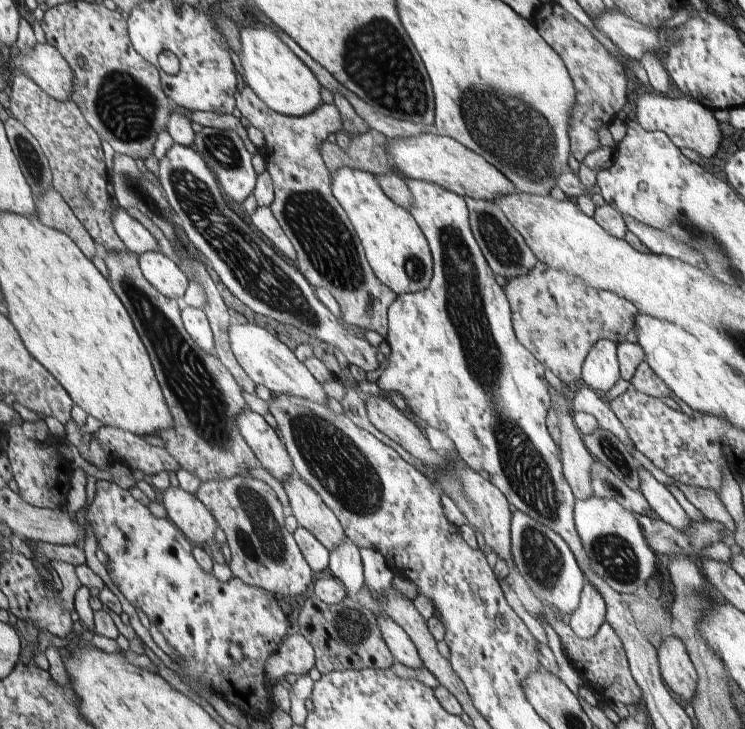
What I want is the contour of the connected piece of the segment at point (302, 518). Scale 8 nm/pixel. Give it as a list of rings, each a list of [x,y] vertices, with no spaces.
[[[296,472],[282,484],[298,526],[311,532],[329,552],[338,548],[345,539],[345,532],[336,515],[324,504],[323,498]]]

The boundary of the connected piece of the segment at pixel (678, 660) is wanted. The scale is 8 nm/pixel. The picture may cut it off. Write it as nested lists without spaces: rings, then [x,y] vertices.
[[[674,636],[662,640],[657,657],[662,680],[674,694],[691,703],[697,693],[699,676],[684,643]]]

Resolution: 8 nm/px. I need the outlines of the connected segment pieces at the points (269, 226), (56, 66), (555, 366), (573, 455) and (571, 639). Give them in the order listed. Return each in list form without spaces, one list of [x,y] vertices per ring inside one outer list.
[[[258,206],[250,218],[255,227],[266,236],[266,240],[274,245],[274,248],[277,248],[284,256],[295,260],[296,251],[269,206]]]
[[[37,42],[30,53],[12,51],[11,67],[24,71],[56,100],[72,101],[75,72],[54,45]]]
[[[538,261],[526,274],[507,279],[504,288],[513,307],[513,328],[516,330],[517,339],[539,361],[542,361],[548,370],[552,370],[563,384],[580,380],[583,362],[590,349],[599,340],[608,339],[616,344],[622,343],[630,334],[634,326],[633,318],[638,313],[634,304],[624,297],[612,291],[600,291],[588,287],[581,282],[580,278],[553,269],[542,261]]]
[[[555,389],[553,399],[555,411],[559,418],[561,430],[562,464],[565,466],[566,480],[569,480],[570,488],[576,494],[576,498],[584,499],[594,496],[591,485],[591,466],[594,456],[583,443],[582,434],[573,423],[573,418],[567,411],[567,403],[564,399],[564,392],[560,395]]]
[[[541,601],[546,608],[546,618],[549,624],[558,634],[561,640],[561,646],[566,650],[566,654],[570,657],[570,661],[575,666],[576,672],[586,682],[586,686],[590,685],[592,692],[596,692],[602,696],[605,702],[622,702],[627,707],[641,704],[642,689],[632,676],[627,654],[622,644],[621,638],[616,634],[616,631],[604,621],[600,630],[591,639],[582,639],[578,637],[570,625],[565,624],[563,619],[552,605],[546,605]]]

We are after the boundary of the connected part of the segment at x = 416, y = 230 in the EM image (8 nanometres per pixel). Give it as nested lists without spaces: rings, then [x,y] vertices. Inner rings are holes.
[[[344,167],[332,173],[333,195],[349,215],[375,275],[398,295],[425,291],[433,278],[433,253],[412,213],[382,190],[377,176]]]

